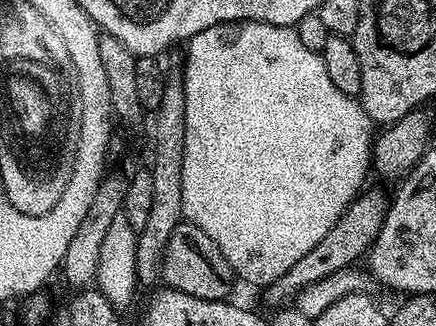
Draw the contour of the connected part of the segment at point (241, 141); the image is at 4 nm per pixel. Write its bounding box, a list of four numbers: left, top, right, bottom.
[182,21,374,287]

